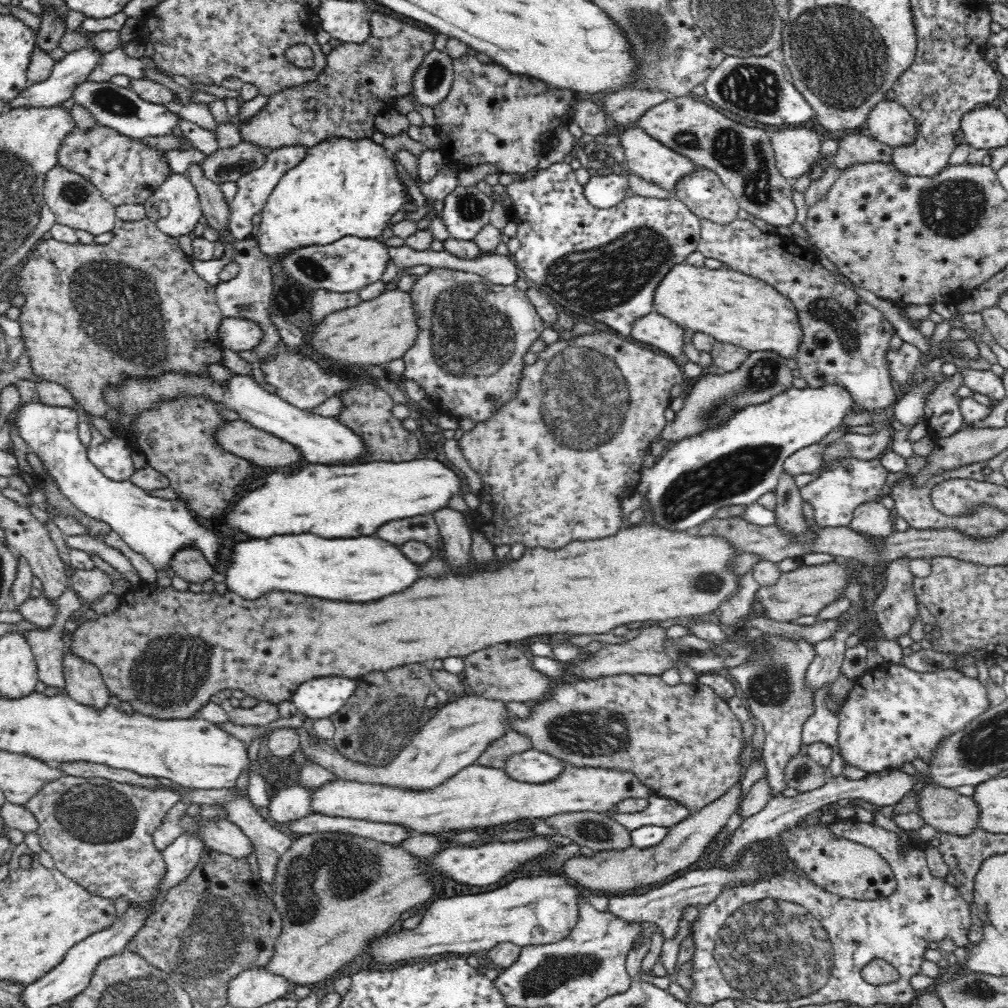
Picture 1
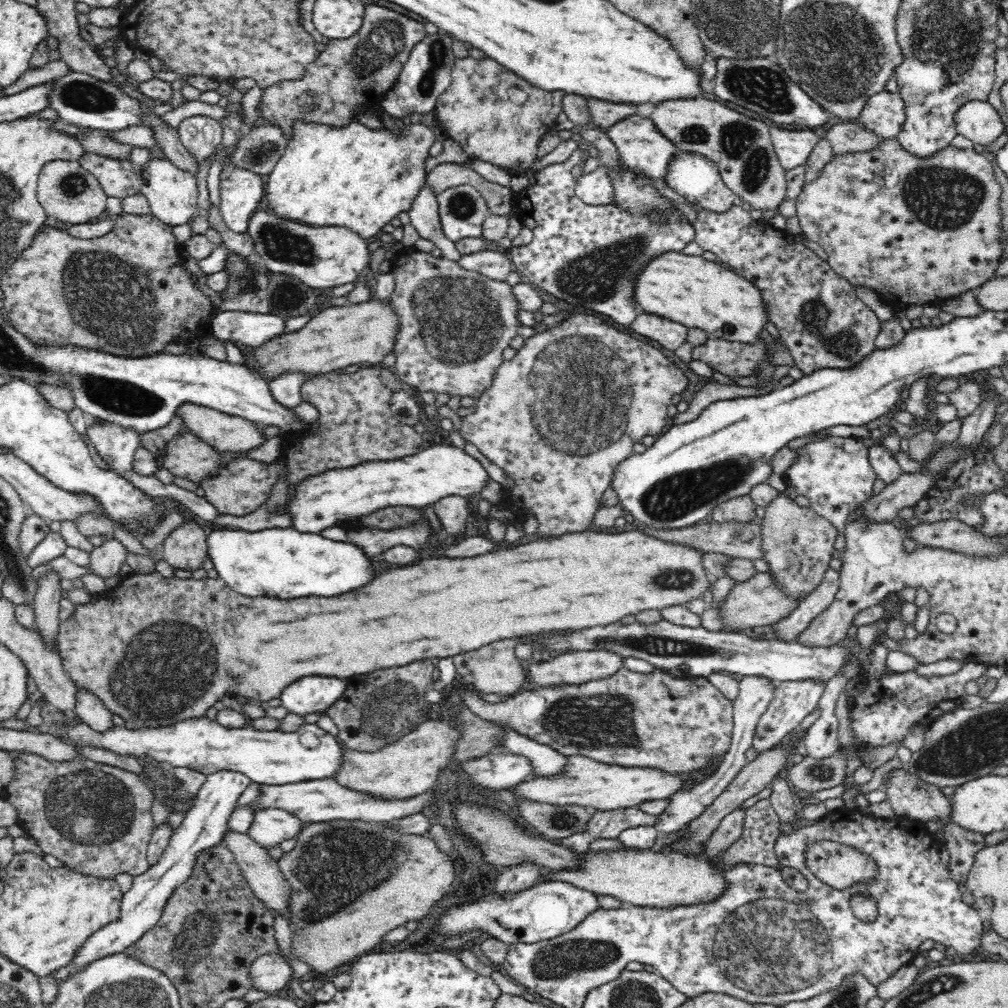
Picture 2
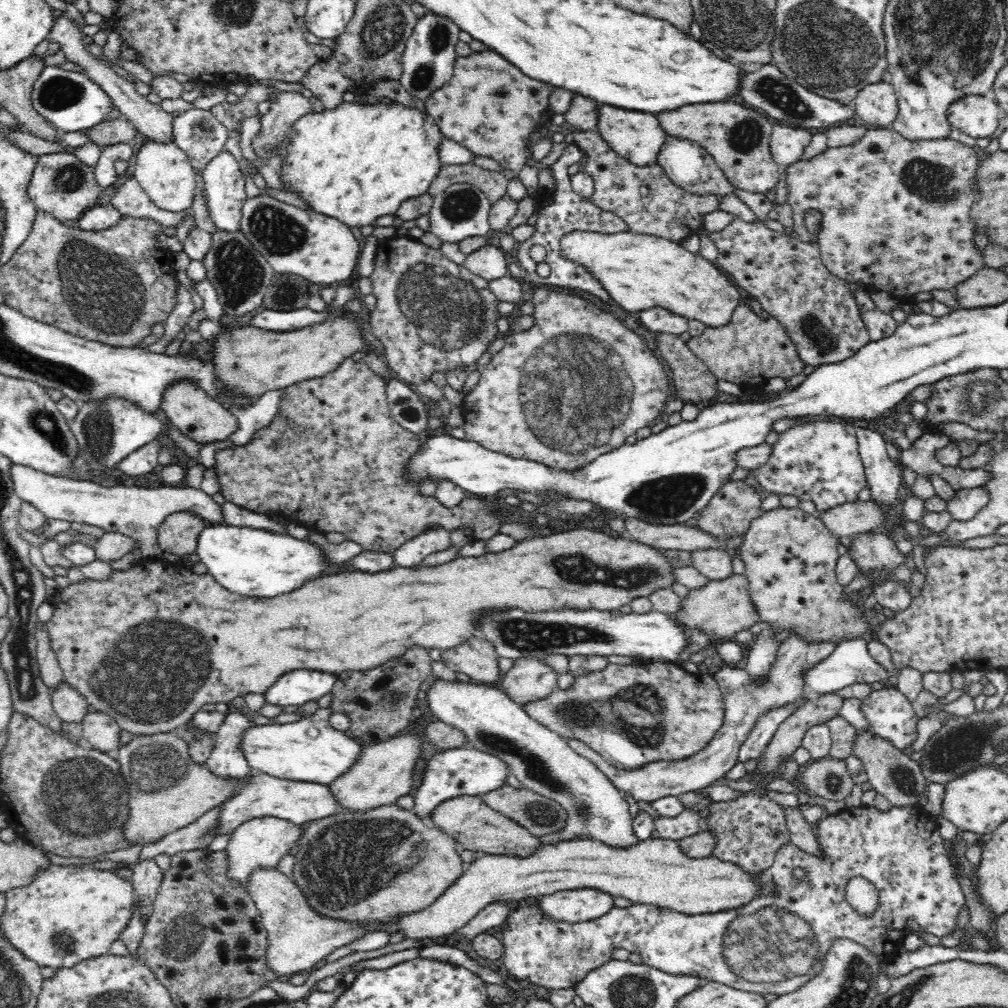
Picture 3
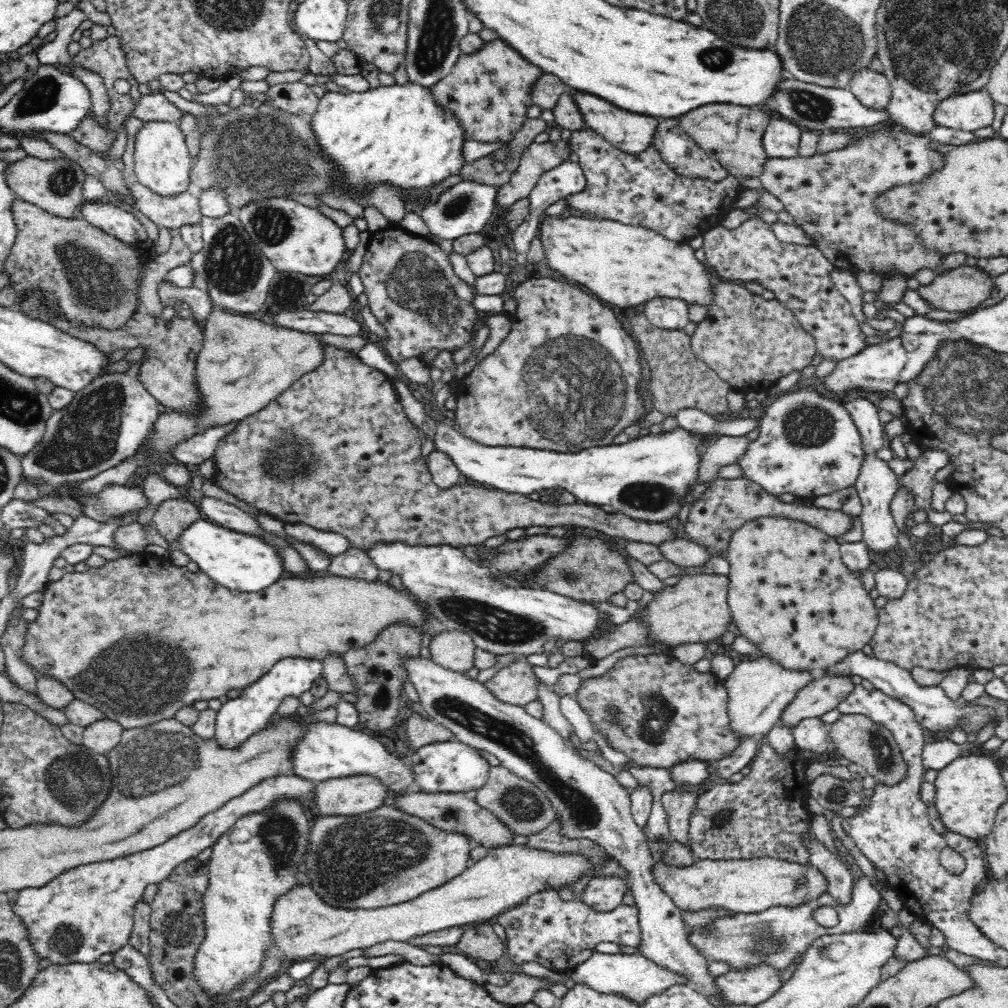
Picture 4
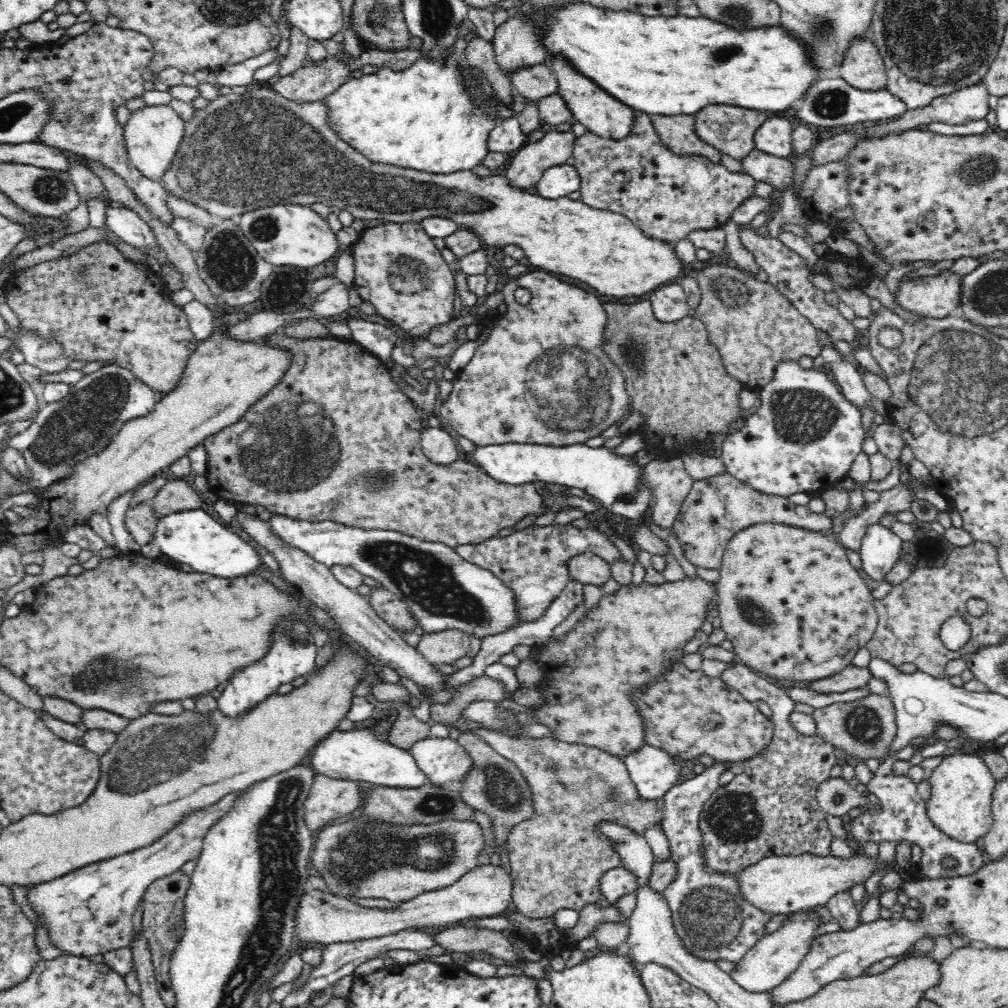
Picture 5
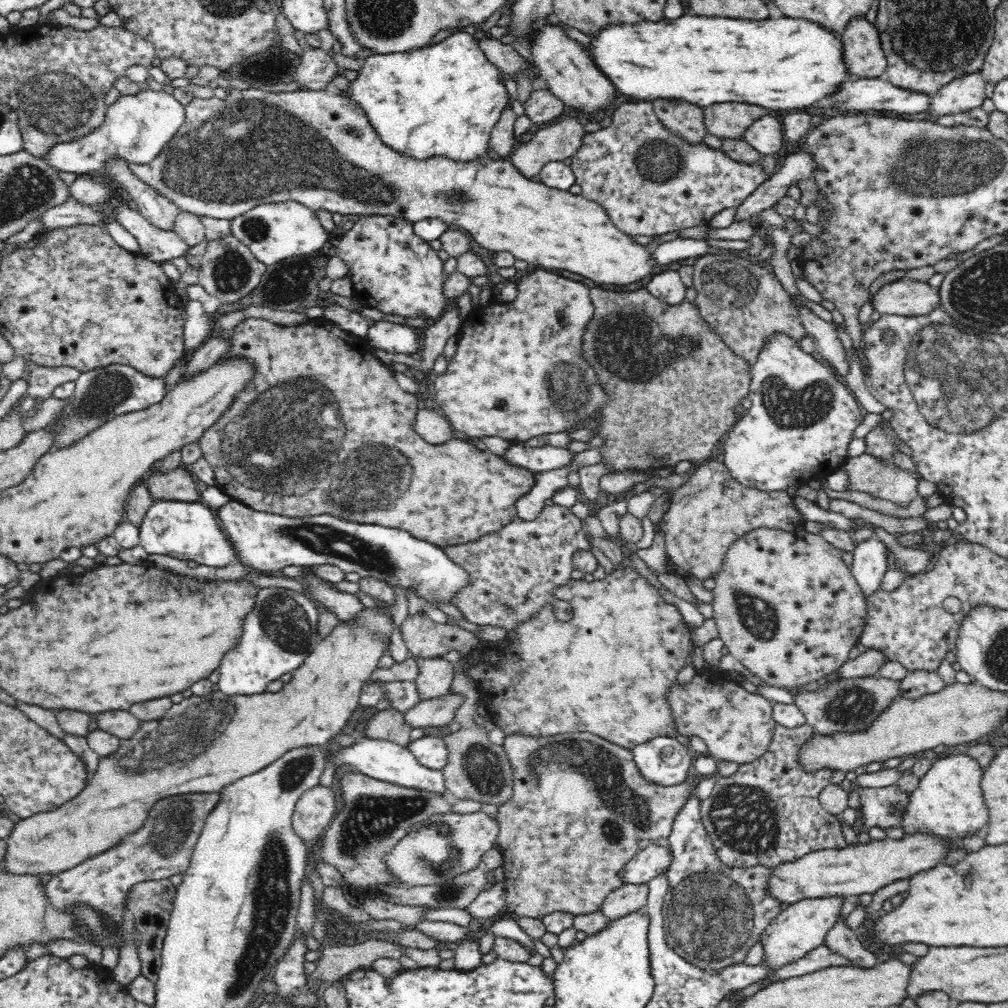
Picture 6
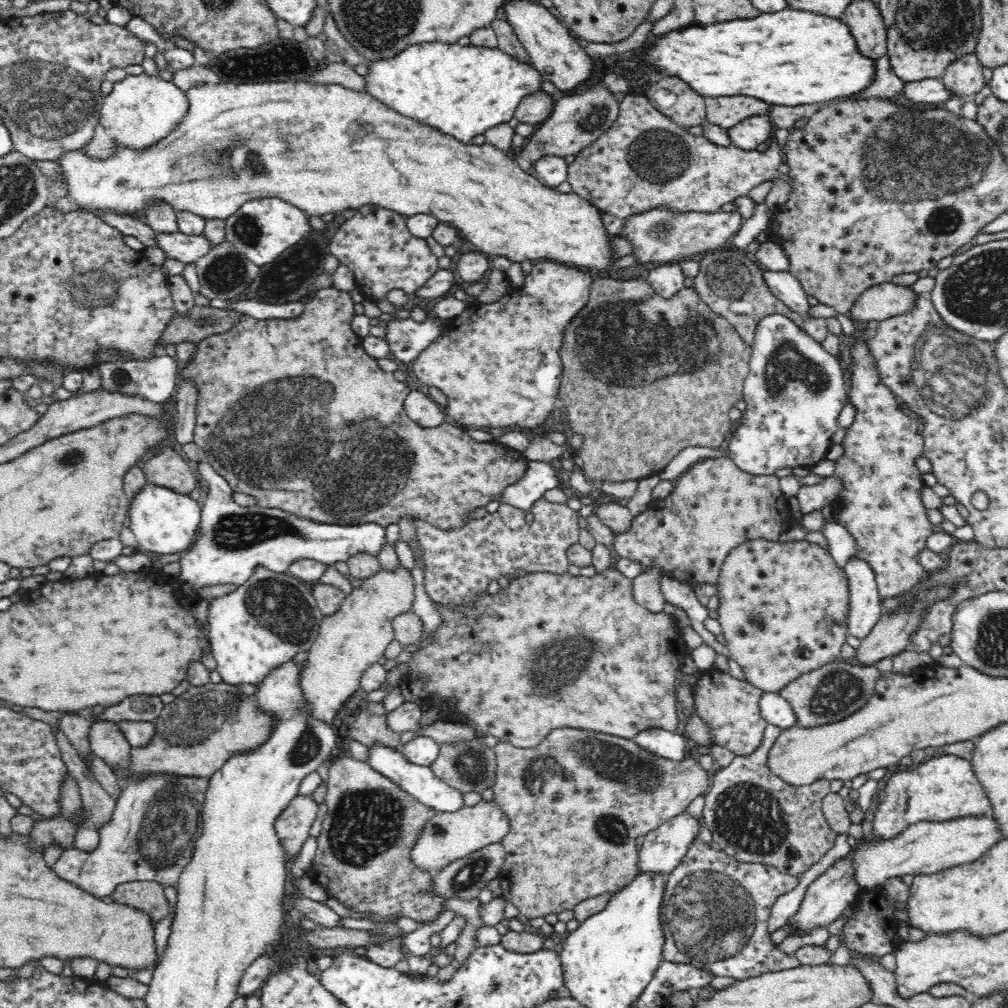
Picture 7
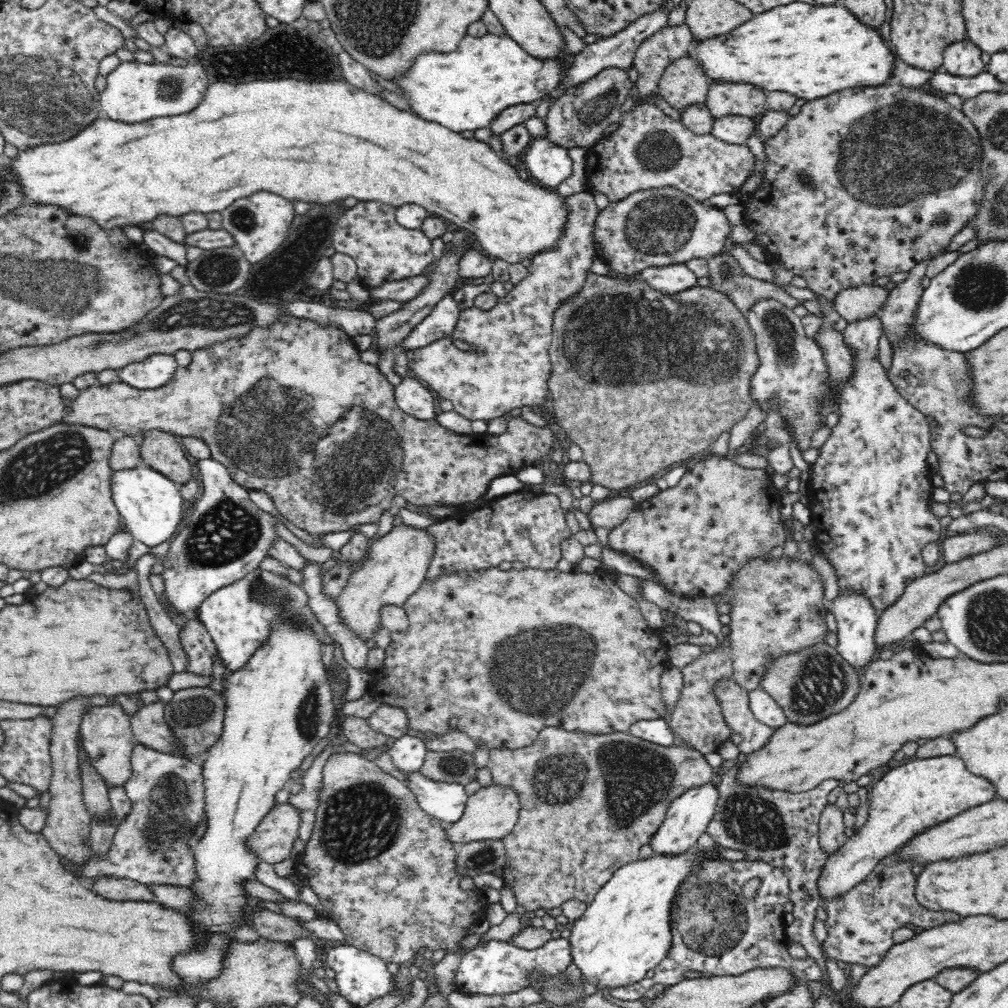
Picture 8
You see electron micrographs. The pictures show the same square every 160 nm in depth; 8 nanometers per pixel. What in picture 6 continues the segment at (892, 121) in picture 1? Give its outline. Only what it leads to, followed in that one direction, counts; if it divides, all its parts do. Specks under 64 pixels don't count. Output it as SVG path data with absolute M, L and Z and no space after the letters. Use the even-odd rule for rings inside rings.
M854 18L842 34L842 61L850 78L878 78L885 76L887 58L882 52L876 28L862 18Z

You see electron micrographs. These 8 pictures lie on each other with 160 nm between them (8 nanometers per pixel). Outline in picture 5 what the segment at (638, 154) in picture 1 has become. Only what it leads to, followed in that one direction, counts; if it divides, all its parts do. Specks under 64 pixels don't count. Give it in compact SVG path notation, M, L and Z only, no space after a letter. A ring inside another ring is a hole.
M552 57L546 62L556 79L558 79L558 94L566 101L568 108L572 111L574 120L578 120L588 128L591 133L608 137L609 139L620 140L625 139L632 130L635 123L634 112L630 106L614 100L612 96L608 96L606 92L602 92L602 88L598 88L590 78L578 74L572 66L564 58Z

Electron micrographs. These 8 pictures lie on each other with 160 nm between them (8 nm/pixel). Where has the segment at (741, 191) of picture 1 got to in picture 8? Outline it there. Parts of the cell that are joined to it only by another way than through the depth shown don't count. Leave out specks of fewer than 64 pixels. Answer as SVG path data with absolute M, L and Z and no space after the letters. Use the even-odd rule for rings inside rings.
M711 82L704 104L715 119L728 115L758 118L768 110L764 92L748 84Z

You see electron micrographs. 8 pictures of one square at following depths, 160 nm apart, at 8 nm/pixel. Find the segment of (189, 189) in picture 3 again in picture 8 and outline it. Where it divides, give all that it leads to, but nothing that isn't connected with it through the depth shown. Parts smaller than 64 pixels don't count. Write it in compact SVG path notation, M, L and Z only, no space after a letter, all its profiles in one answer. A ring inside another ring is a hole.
M138 61L121 62L108 74L108 84L99 94L102 115L114 121L136 124L165 116L176 116L193 111L210 84L205 69L198 61L187 66Z

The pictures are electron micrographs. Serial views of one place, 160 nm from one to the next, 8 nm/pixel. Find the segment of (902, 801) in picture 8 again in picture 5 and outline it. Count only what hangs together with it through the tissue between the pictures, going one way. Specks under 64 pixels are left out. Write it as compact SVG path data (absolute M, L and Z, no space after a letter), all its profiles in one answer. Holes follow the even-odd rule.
M978 754L945 756L941 764L933 769L929 783L932 794L926 803L926 810L930 820L944 834L954 840L972 844L990 830L994 822L991 802L997 780ZM804 911L800 914L792 914L792 919L794 920L790 924L786 924L778 932L764 936L742 960L732 965L730 977L744 990L753 993L767 993L782 984L798 969L810 950L810 944L814 940L814 931L821 924L819 924L819 920L815 922L813 918L809 918Z

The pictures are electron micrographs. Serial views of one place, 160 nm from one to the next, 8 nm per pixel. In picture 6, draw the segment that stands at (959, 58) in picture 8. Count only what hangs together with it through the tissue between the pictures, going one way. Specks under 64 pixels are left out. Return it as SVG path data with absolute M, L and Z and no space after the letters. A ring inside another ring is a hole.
M980 73L952 80L933 94L926 112L938 118L980 108L986 99L985 84Z

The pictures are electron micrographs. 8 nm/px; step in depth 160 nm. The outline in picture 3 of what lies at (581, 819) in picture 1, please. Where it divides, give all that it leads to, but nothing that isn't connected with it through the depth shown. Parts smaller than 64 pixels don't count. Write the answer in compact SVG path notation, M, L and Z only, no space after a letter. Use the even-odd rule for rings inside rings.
M511 783L484 793L482 799L534 836L558 832L567 823L566 809L559 802L530 789L513 788Z

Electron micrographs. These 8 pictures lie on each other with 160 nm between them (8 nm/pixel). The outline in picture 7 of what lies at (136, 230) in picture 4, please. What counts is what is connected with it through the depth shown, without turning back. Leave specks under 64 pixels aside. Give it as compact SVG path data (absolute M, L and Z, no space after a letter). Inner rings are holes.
M179 230L168 233L154 232L154 245L161 248L167 258L178 260L184 263L184 266L195 263L213 246L203 235L188 236Z

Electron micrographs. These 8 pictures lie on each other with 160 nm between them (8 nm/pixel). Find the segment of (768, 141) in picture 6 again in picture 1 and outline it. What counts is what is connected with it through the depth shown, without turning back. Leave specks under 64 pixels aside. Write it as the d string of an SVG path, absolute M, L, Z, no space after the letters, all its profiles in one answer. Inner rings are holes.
M810 127L785 128L771 132L770 142L778 170L784 178L798 178L812 170L822 138Z

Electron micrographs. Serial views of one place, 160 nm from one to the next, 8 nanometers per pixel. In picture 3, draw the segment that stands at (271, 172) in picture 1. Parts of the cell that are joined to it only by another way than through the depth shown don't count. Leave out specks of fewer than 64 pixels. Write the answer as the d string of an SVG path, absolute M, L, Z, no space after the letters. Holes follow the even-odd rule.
M222 150L215 156L202 174L205 192L208 196L208 211L210 218L218 229L228 232L241 230L242 210L246 199L246 178L236 161L234 155L229 151Z

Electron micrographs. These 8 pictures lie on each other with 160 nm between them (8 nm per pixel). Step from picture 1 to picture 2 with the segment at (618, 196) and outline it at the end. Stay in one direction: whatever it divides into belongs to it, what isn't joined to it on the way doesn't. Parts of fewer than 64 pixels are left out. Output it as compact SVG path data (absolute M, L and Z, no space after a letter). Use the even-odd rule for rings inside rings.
M599 166L592 172L584 173L575 181L575 194L586 204L602 206L612 204L613 182L606 166Z

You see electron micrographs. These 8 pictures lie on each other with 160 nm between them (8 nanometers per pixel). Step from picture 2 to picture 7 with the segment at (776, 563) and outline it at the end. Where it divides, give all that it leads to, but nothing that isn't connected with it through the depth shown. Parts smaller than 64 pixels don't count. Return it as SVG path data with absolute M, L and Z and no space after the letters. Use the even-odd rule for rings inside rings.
M754 538L746 540L726 556L718 582L716 582L717 596L719 598L718 622L721 626L721 634L726 639L726 653L741 666L747 681L755 688L764 693L779 693L796 680L801 674L816 670L826 663L831 663L841 659L840 649L844 643L848 642L847 616L850 615L849 598L850 585L844 568L840 568L828 550L822 548L814 542L803 540L766 540L765 538Z

